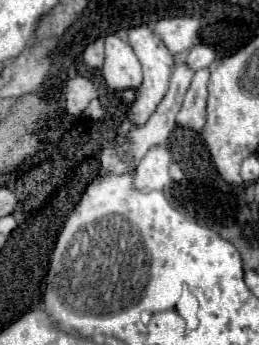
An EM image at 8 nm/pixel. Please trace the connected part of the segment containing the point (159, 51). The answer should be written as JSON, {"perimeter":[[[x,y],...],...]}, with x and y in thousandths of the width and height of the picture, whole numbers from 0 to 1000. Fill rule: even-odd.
{"perimeter":[[[537,75],[537,81],[514,81],[498,87],[498,128],[506,139],[521,145],[544,191],[552,191],[552,243],[544,255],[529,261],[529,284],[521,296],[506,301],[506,348],[514,359],[544,365],[568,354],[568,342],[598,325],[606,301],[622,296],[622,284],[637,278],[645,267],[645,249],[653,249],[653,220],[660,220],[660,197],[668,197],[668,157],[637,139],[637,128],[583,93],[575,75]]]}

